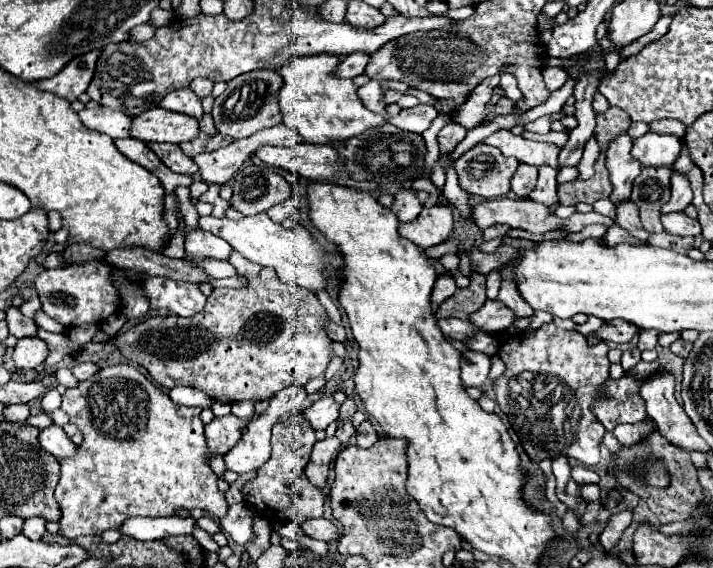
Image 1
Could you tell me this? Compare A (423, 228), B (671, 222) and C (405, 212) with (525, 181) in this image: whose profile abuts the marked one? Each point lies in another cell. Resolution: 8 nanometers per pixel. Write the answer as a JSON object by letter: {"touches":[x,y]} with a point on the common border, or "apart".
{"A":"apart","B":"apart","C":"apart"}

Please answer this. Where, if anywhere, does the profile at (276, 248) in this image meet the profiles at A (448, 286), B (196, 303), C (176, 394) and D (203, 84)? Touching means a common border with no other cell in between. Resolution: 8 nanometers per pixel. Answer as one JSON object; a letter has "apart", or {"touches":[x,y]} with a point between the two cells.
{"A":"apart","B":"apart","C":"apart","D":"apart"}

